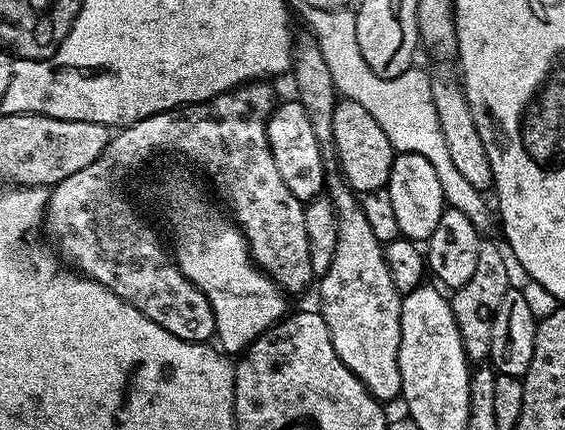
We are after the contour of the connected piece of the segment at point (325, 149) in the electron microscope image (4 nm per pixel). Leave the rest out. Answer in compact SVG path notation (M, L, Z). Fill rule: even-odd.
M312 39L299 40L294 51L292 62L292 78L298 88L296 100L308 111L308 119L312 119L312 132L322 152L322 165L325 167L326 184L325 192L328 194L336 223L338 234L336 235L336 251L332 255L332 267L328 267L326 273L321 274L318 285L317 308L322 314L324 323L328 323L328 335L332 335L332 347L336 347L336 355L364 383L364 387L380 402L389 403L393 397L397 398L402 392L402 380L400 379L400 363L398 362L398 348L400 347L400 311L402 310L403 294L399 293L396 283L392 283L392 275L388 271L386 251L384 243L376 239L368 219L364 216L361 200L356 196L353 189L346 183L346 178L339 172L338 158L334 151L334 136L332 135L332 111L336 100L336 90L332 83L332 71L328 71L328 63L324 63L324 55L320 47Z

